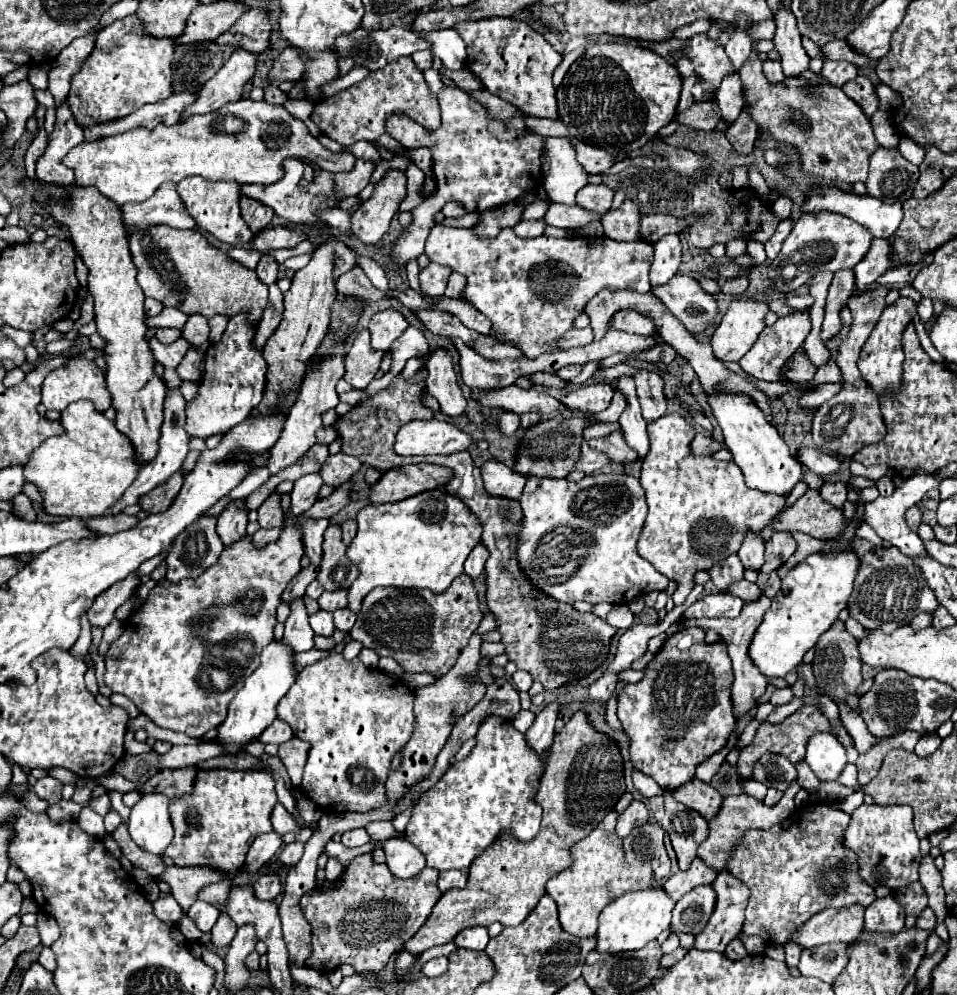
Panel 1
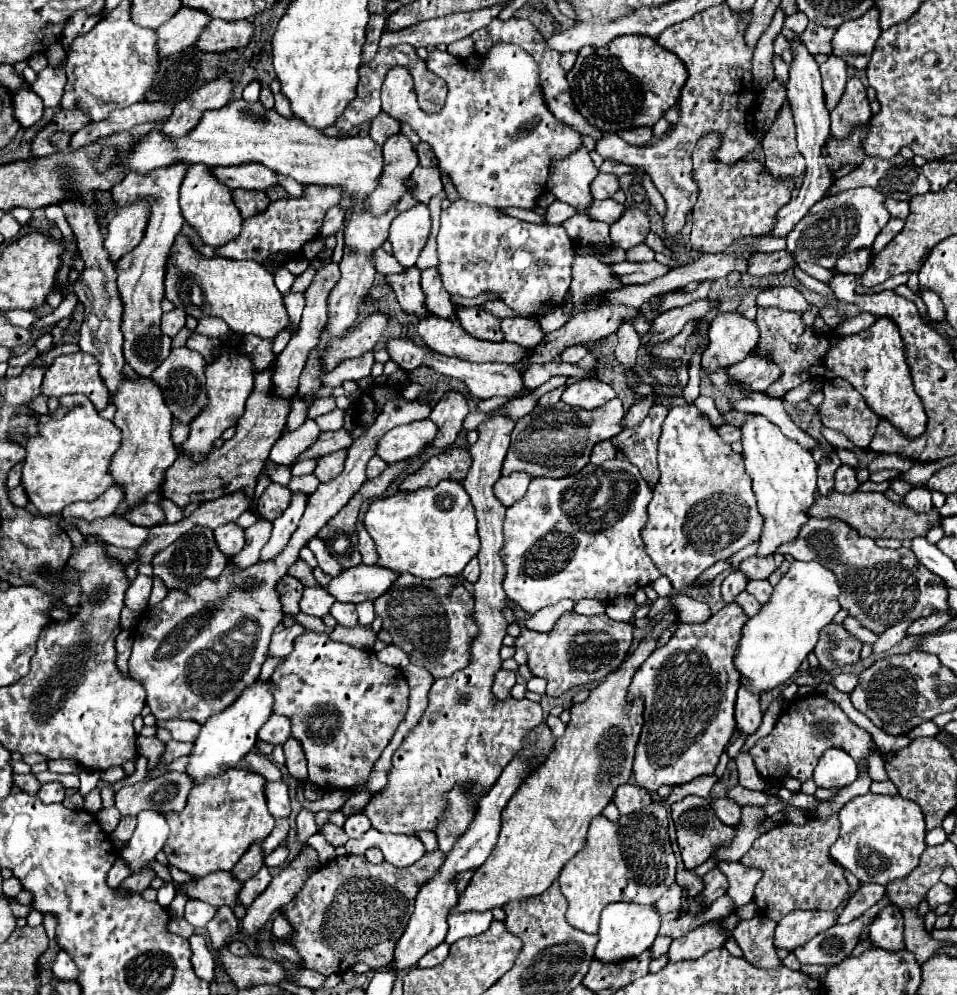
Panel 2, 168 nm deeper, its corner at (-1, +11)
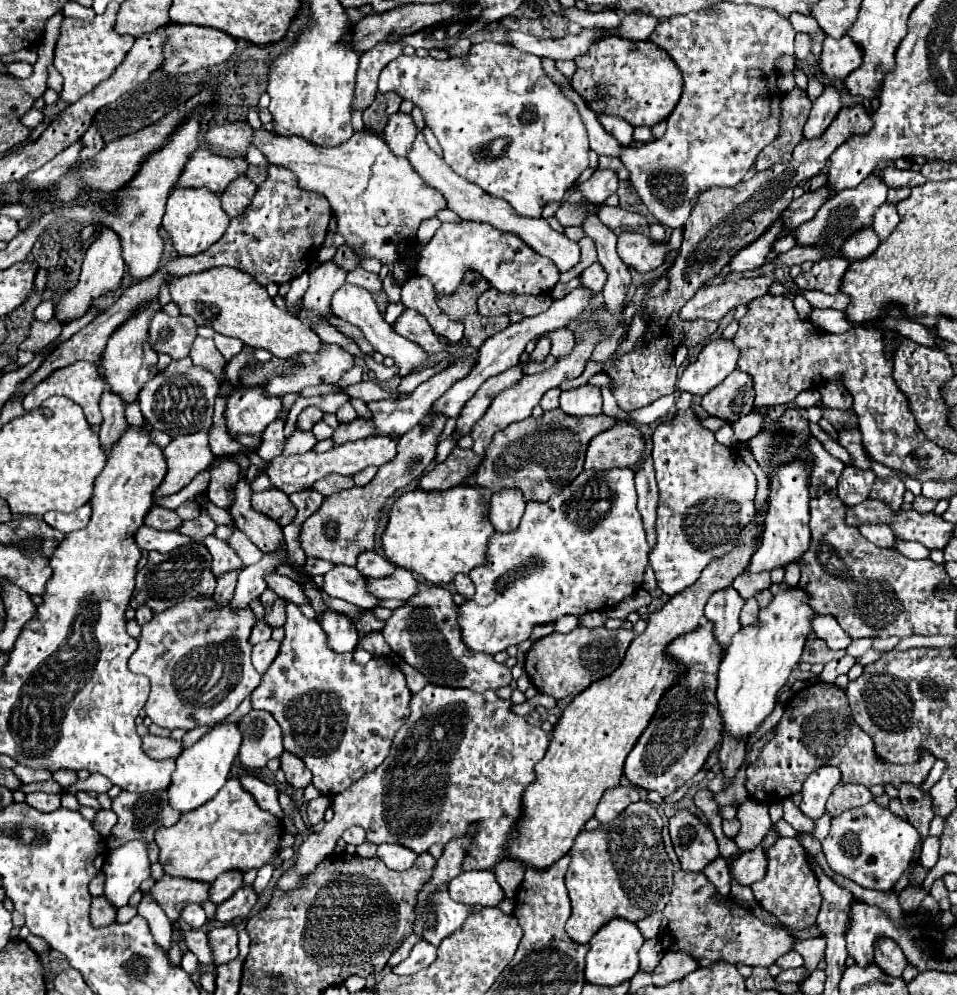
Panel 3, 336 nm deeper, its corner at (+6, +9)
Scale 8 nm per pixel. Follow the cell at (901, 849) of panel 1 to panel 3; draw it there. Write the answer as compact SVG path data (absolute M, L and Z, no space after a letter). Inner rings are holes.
M872 800L832 818L832 828L822 842L822 852L828 866L836 874L856 882L862 888L886 892L898 882L902 872L912 862L918 838L920 834L910 822L894 816L890 810L884 810Z

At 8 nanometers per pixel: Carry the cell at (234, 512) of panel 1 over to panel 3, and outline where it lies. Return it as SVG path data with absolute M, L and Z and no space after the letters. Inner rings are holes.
M208 536L204 540L204 544L206 544L208 552L212 554L212 574L216 578L244 566L242 560L238 558L238 554L228 546L226 540L218 540L216 536Z

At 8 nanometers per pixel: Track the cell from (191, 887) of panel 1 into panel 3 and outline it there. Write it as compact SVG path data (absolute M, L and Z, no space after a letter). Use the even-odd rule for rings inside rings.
M104 896L92 898L90 924L92 924L94 928L102 928L102 926L110 926L114 920L116 920L116 908L114 908L112 904L108 904Z

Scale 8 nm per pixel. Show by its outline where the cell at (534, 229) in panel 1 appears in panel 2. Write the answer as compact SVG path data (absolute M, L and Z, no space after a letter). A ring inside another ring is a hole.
M555 200L553 204L547 206L547 210L545 210L545 220L547 220L547 224L561 224L561 222L565 222L567 218L571 218L573 214L575 214L573 206Z

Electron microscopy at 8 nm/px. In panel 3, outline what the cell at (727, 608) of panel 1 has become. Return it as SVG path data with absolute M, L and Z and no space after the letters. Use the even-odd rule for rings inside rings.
M750 598L744 608L742 608L742 614L740 614L740 622L742 626L754 626L758 622L758 612L760 612L760 606L754 598Z

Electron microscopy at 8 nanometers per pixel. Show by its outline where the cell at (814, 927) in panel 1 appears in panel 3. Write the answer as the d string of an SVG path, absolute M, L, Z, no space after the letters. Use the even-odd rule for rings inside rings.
M674 872L674 886L670 902L664 908L664 922L660 942L666 952L684 952L692 956L698 966L712 966L716 962L746 964L746 966L772 966L782 954L792 950L796 942L786 928L768 926L760 922L750 908L740 906L734 898L724 896L702 872Z

